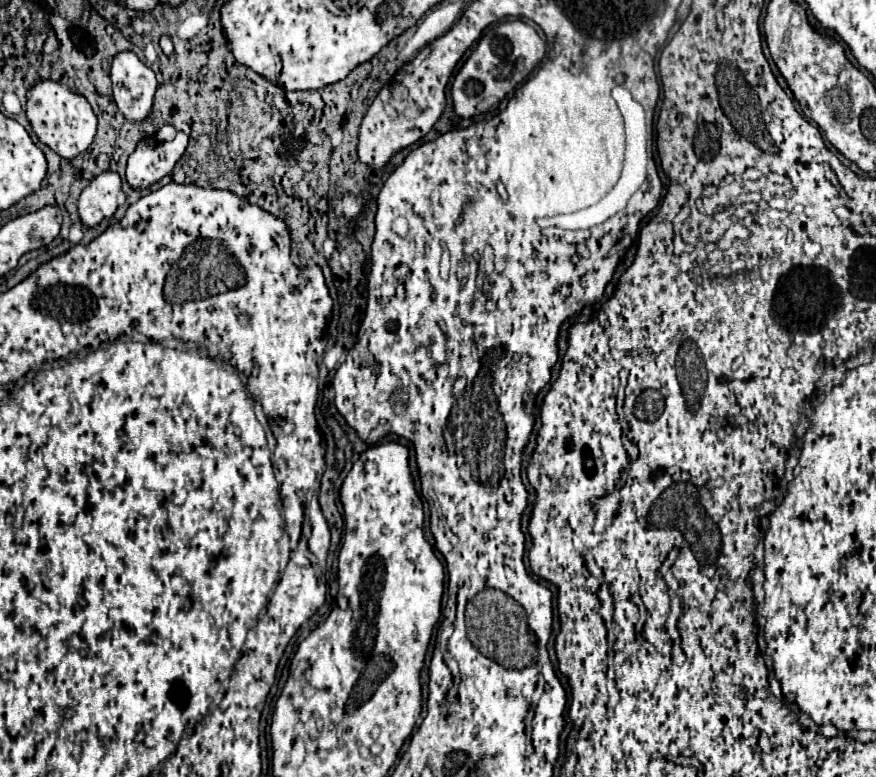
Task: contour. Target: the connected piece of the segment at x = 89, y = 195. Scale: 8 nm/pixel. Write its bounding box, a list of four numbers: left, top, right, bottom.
[78,172,120,228]

